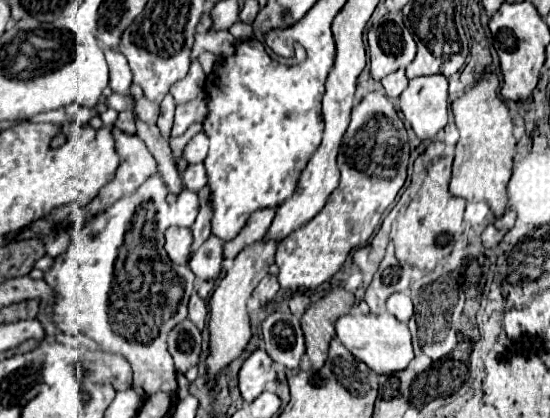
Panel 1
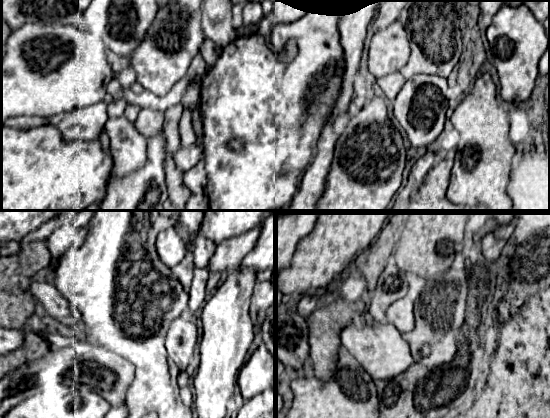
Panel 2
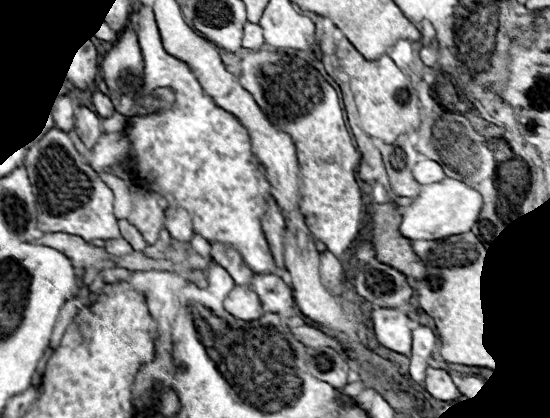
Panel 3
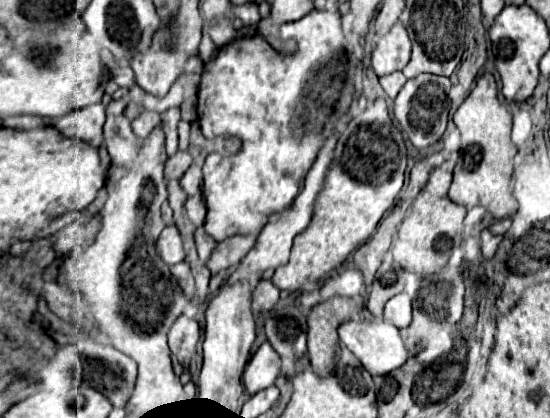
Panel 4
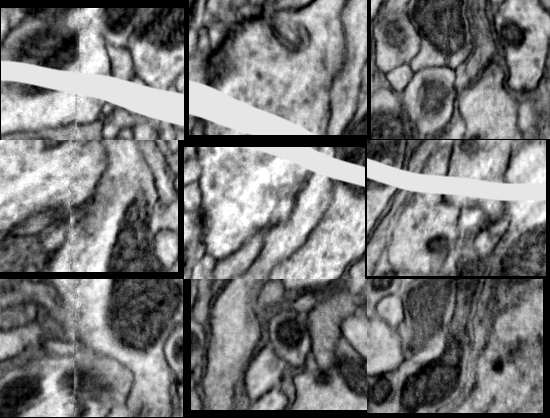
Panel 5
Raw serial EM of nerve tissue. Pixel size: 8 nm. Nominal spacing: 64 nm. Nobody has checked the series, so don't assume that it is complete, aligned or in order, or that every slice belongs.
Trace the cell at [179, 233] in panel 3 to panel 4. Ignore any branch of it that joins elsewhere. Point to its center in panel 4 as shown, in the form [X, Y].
[176, 168]

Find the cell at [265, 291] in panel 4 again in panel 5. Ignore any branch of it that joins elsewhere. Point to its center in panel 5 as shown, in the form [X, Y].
[273, 293]

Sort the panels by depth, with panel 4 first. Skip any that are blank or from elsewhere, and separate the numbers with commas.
4, 2, 5, 1, 3

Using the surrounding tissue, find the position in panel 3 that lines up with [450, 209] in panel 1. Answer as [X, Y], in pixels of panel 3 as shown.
[384, 72]

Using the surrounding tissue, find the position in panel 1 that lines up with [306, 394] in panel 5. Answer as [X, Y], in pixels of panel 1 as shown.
[301, 395]

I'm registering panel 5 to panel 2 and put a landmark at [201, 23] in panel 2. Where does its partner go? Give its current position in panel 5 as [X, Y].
[208, 1]

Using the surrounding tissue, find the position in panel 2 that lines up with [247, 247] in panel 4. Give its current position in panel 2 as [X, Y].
[244, 249]

